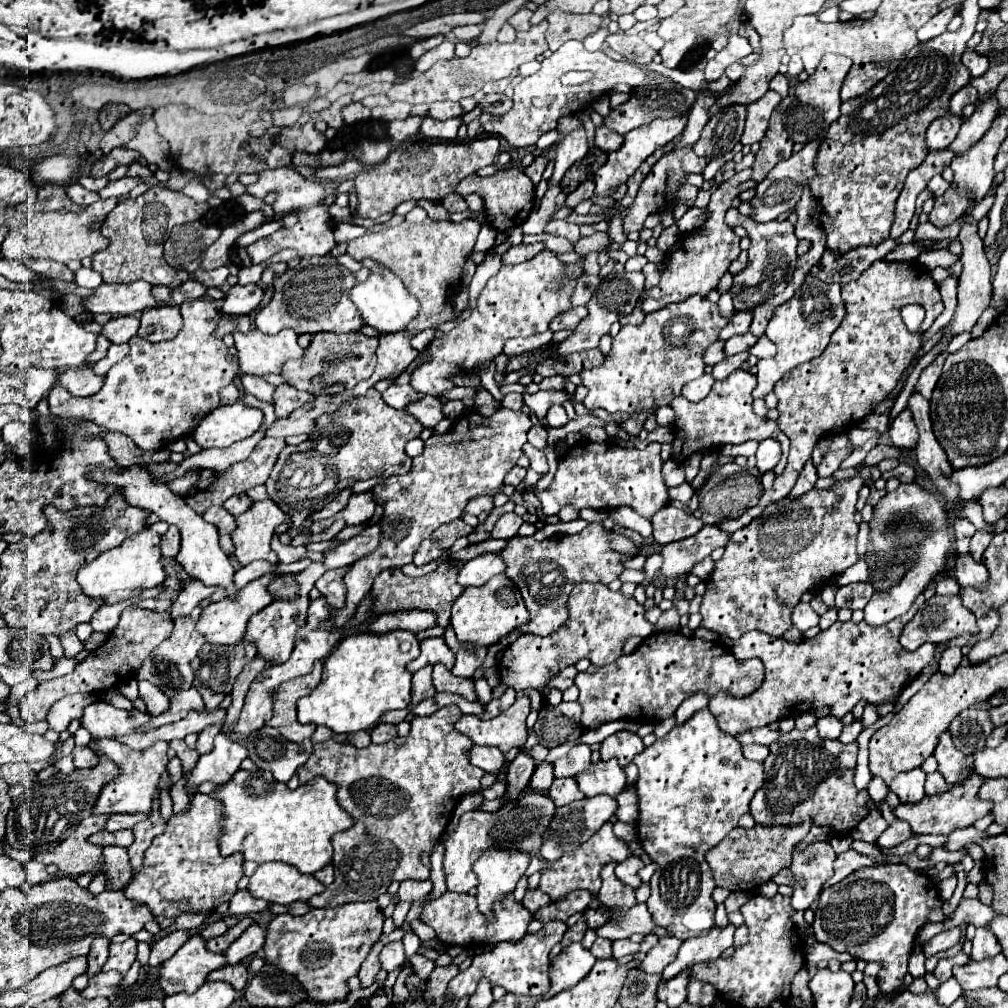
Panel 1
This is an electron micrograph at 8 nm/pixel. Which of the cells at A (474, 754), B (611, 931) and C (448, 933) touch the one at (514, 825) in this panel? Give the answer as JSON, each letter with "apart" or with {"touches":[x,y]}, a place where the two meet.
{"A":"apart","B":"apart","C":{"touches":[457,892]}}

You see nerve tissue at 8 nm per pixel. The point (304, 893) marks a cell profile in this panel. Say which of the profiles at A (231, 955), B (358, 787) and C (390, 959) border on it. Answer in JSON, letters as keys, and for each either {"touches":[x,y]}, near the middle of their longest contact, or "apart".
{"A":"apart","B":{"touches":[317,894]},"C":"apart"}

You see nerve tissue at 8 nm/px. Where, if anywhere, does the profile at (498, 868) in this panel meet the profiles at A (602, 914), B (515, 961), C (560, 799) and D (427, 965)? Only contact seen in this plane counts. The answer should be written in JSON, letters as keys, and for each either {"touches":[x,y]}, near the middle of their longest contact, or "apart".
{"A":"apart","B":"apart","C":"apart","D":"apart"}

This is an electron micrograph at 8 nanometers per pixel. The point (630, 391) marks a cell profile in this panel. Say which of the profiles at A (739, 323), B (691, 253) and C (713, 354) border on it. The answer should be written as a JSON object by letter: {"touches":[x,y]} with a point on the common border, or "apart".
{"A":{"touches":[723,327]},"B":{"touches":[676,302]},"C":{"touches":[705,351]}}

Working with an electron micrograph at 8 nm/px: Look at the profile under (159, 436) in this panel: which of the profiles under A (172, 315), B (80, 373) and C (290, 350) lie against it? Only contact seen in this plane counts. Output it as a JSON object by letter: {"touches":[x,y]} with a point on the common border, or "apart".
{"A":{"touches":[170,338]},"B":{"touches":[77,395]},"C":{"touches":[238,358]}}

